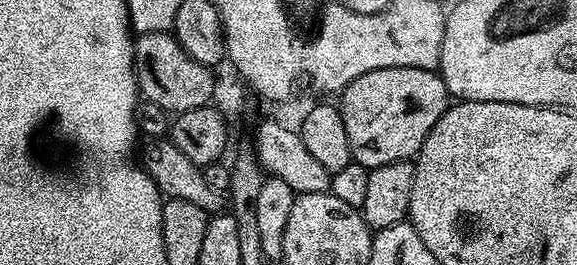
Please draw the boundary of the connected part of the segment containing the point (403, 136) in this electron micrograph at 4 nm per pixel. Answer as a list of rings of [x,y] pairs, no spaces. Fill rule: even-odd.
[[[381,68],[357,76],[338,99],[351,156],[360,166],[374,168],[414,159],[425,136],[449,105],[447,89],[435,70]]]

